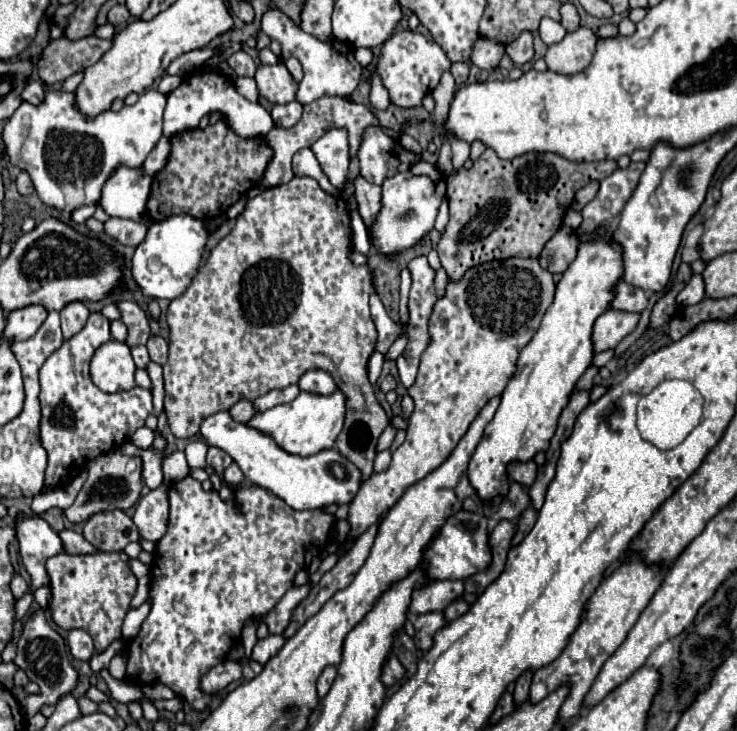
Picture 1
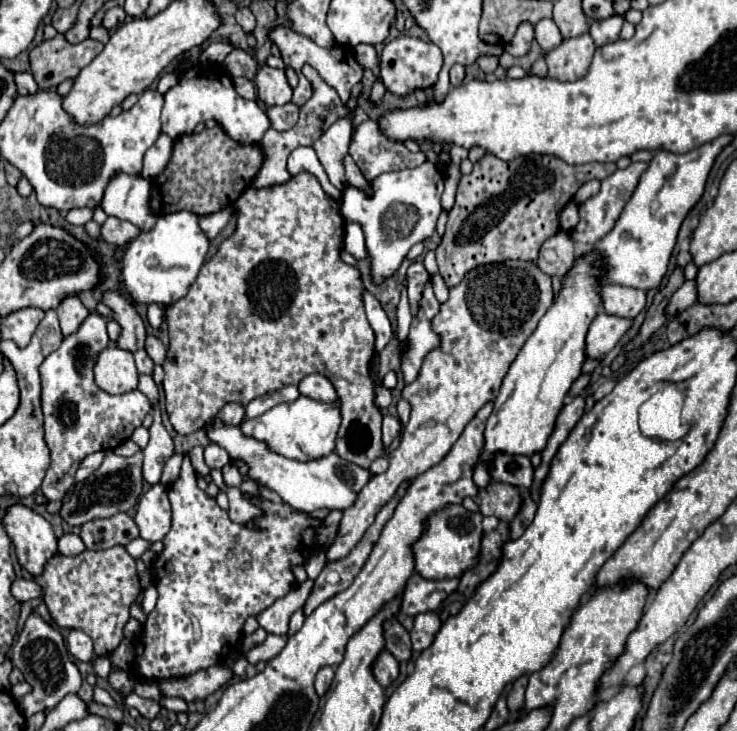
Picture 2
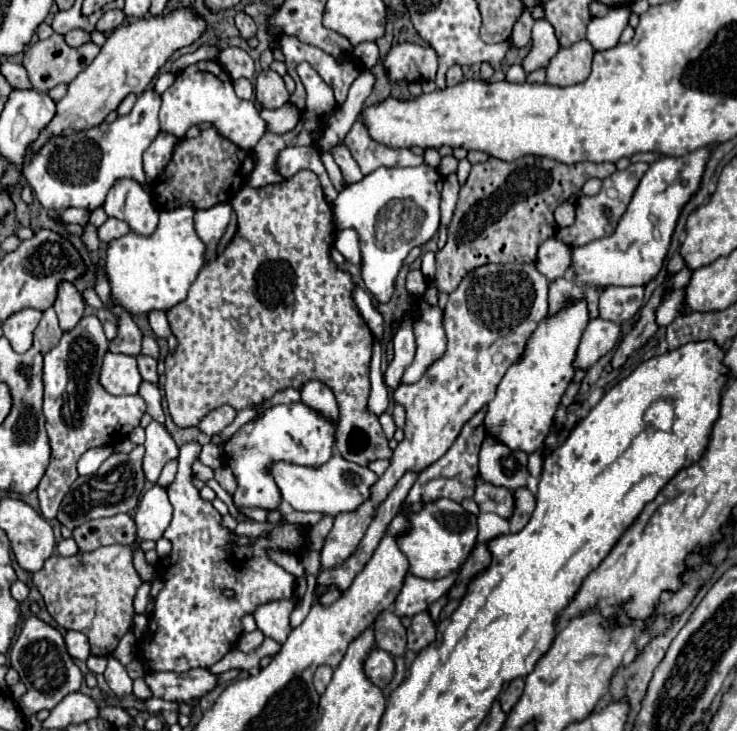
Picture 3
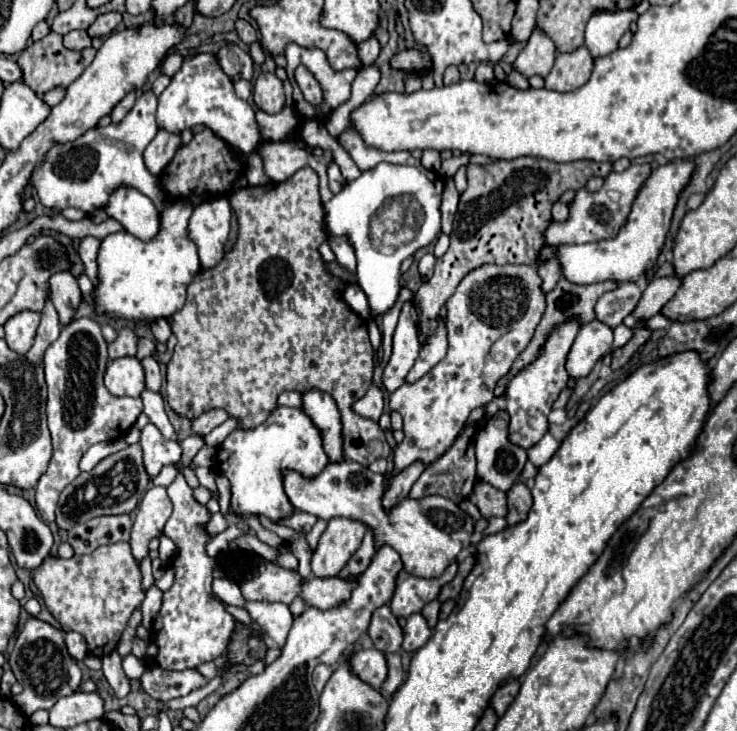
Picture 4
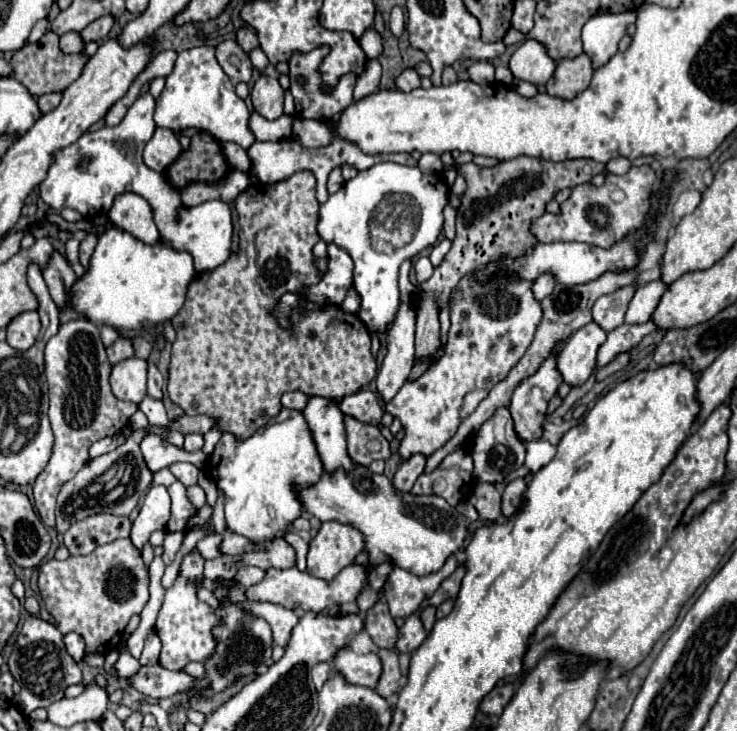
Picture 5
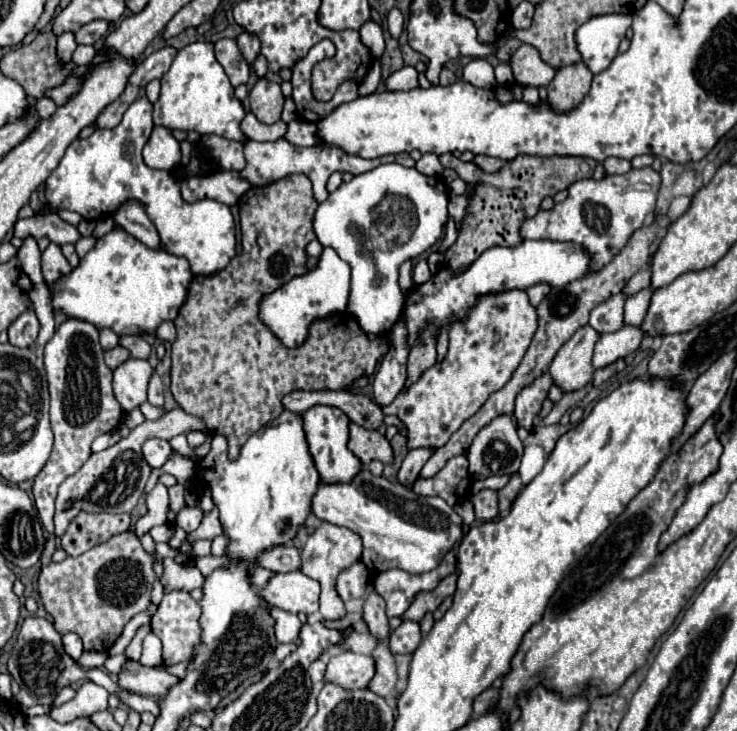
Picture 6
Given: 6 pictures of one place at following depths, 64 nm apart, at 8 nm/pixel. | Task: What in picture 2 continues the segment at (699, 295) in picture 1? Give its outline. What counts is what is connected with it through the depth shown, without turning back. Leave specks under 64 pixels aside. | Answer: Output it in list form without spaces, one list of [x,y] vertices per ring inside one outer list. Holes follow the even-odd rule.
[[[686,280],[670,298],[670,304],[666,308],[668,316],[676,316],[676,312],[682,312],[684,308],[692,306],[698,302],[698,290],[696,290],[696,280]]]

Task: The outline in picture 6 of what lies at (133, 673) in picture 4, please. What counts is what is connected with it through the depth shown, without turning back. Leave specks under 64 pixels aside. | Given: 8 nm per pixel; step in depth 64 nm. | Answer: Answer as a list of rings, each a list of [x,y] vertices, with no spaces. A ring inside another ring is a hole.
[[[118,654],[118,656],[110,656],[110,658],[106,660],[104,668],[106,668],[108,672],[112,672],[112,674],[120,674],[120,672],[124,670],[126,662],[128,662],[128,656],[126,656],[126,654]]]

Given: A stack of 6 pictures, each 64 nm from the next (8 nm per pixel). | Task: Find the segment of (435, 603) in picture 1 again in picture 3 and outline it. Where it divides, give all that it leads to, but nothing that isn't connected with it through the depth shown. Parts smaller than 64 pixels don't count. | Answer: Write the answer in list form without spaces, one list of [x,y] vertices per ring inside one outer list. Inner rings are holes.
[[[454,572],[452,576],[440,578],[440,580],[424,580],[418,576],[408,574],[404,580],[404,586],[394,602],[394,612],[396,616],[414,616],[430,608],[436,600],[440,600],[456,582],[458,574]]]

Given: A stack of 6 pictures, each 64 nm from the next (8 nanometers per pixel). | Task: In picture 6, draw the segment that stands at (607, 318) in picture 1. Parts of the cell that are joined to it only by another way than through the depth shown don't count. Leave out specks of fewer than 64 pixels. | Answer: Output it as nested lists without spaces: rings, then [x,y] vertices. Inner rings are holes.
[[[586,324],[560,348],[556,358],[548,366],[554,384],[560,386],[564,392],[580,390],[592,380],[592,354],[598,338],[600,334],[590,324]]]

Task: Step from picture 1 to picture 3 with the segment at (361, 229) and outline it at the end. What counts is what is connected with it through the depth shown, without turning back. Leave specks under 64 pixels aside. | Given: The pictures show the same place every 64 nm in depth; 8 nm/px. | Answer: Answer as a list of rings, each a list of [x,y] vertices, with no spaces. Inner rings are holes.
[[[354,228],[340,230],[340,232],[336,234],[334,248],[338,248],[348,262],[358,264],[360,258],[362,258],[362,256],[360,256],[360,240],[358,240],[358,234],[356,234]]]

